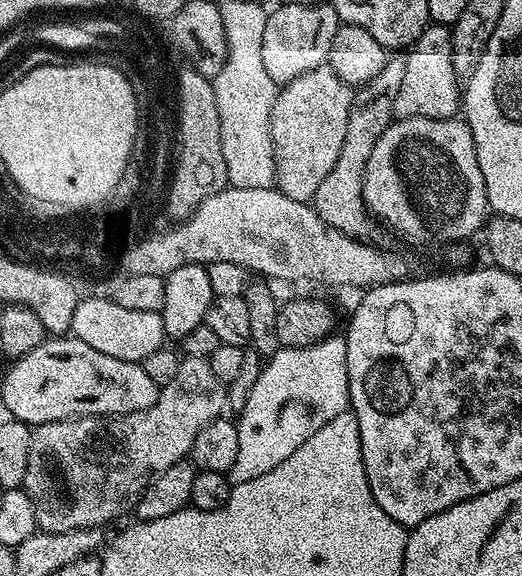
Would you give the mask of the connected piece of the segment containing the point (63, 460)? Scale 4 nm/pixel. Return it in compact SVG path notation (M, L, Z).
M184 355L179 361L179 369L173 380L162 385L159 390L157 402L149 406L149 410L137 410L133 414L124 416L78 416L72 420L58 420L57 422L45 422L36 424L31 429L31 441L29 442L29 462L25 465L25 478L22 489L33 502L33 514L35 515L35 527L40 532L68 532L69 530L81 530L82 528L98 528L107 526L110 520L115 520L118 516L130 513L134 509L135 503L139 500L139 495L144 488L159 475L160 472L169 470L179 460L187 460L191 455L193 442L197 442L197 434L209 426L209 422L220 419L228 407L228 389L213 375L213 370L209 370L209 362L205 356Z

